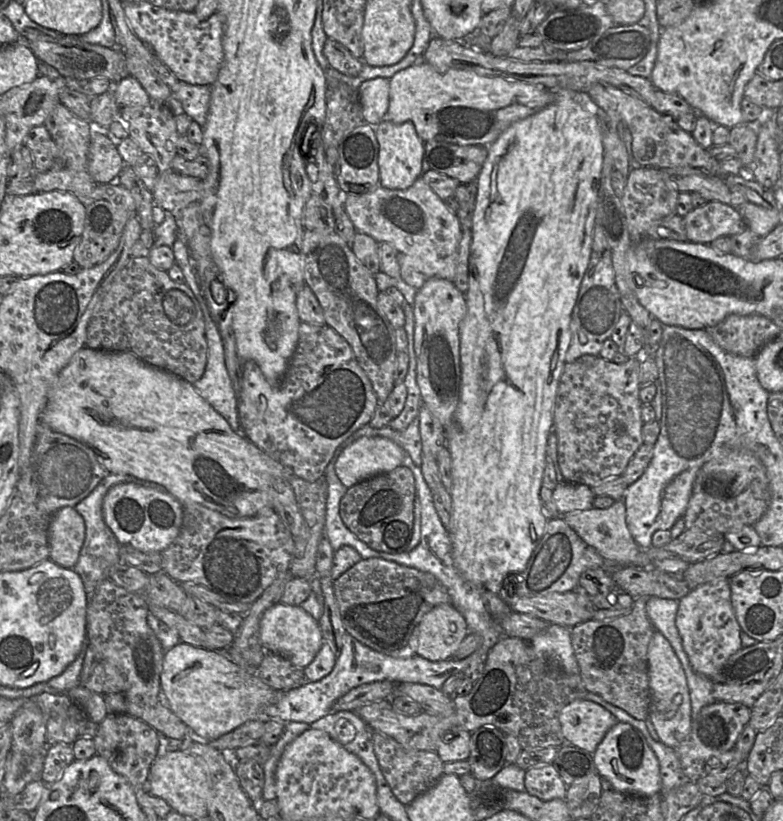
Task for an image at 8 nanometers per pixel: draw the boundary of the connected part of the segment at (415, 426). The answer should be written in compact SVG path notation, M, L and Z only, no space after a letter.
M418 416L410 423L404 430L394 430L390 426L383 427L379 431L370 429L362 430L354 436L350 436L345 443L339 446L334 452L334 458L331 464L334 465L344 448L356 441L360 437L386 437L398 445L410 456L415 465L420 466L422 463L422 441L419 431L419 418Z

